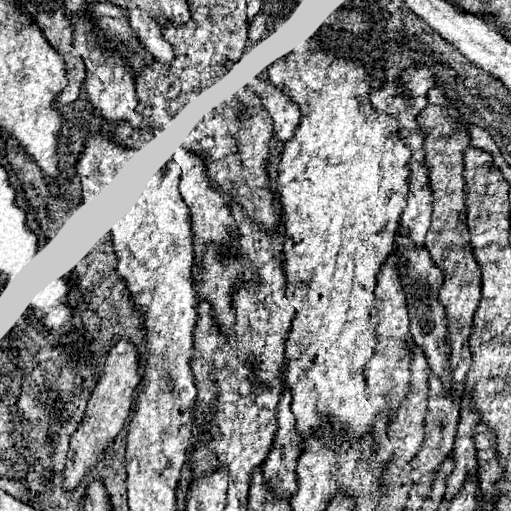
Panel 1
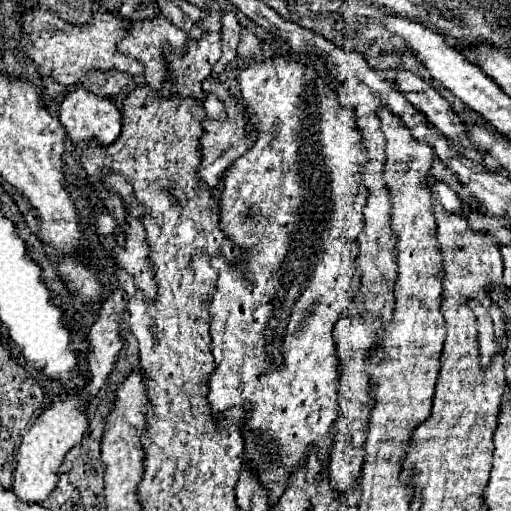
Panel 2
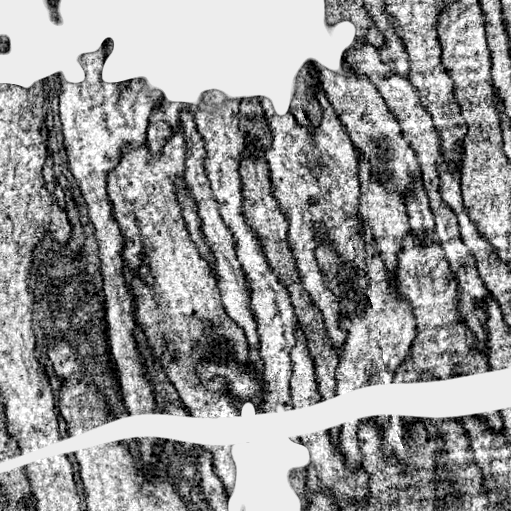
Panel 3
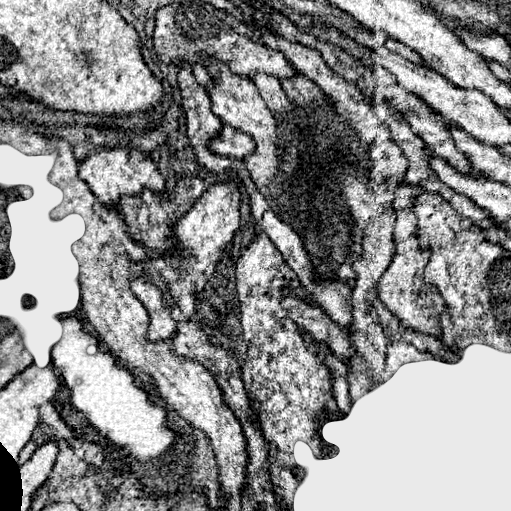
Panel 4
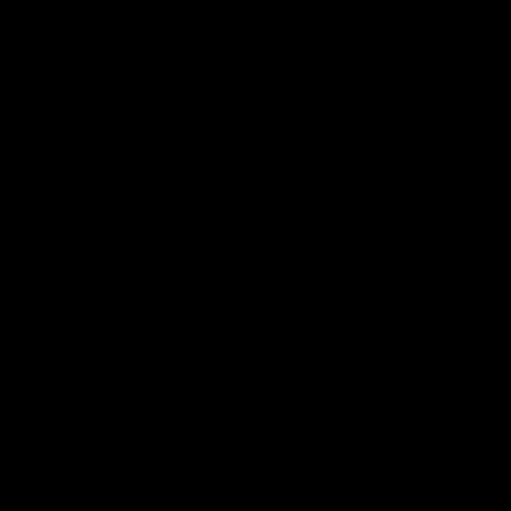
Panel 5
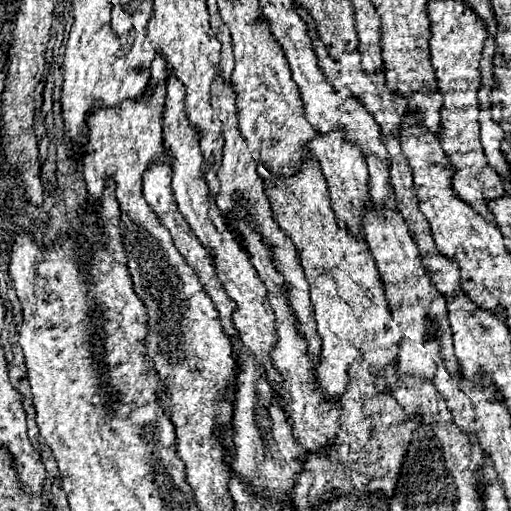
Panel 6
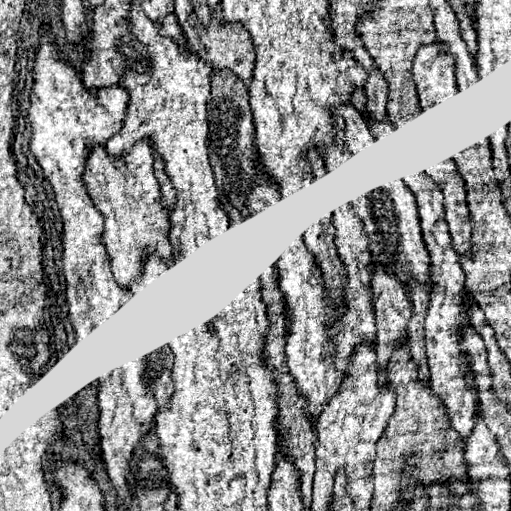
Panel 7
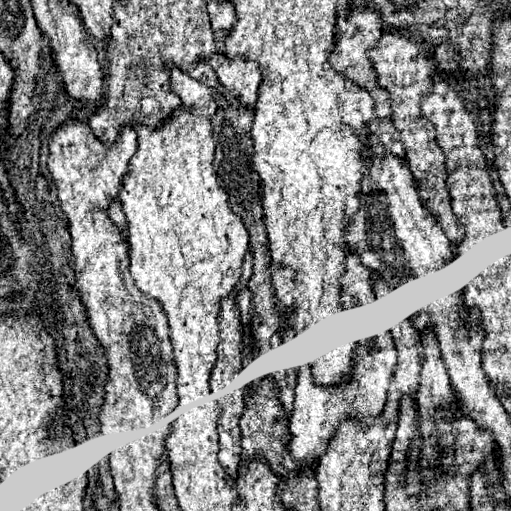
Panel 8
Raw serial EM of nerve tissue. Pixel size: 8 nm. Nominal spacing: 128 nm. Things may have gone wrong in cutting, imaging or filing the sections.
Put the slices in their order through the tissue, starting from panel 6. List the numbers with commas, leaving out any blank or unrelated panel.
6, 3, 7, 8, 1, 2, 4

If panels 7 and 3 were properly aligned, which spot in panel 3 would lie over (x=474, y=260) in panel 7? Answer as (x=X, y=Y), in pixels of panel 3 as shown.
(x=479, y=207)

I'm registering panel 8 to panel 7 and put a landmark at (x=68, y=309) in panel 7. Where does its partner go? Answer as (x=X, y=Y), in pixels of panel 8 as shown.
(x=82, y=327)

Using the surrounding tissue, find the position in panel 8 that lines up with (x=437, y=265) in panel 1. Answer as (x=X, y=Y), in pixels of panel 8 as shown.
(x=414, y=234)

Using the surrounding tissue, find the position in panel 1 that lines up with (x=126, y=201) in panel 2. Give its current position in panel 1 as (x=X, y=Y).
(x=164, y=216)

